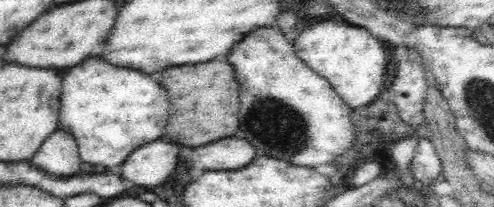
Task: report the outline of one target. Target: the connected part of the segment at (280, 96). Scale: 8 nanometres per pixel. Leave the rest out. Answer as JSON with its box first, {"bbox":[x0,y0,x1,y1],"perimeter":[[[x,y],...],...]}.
{"bbox":[229,28,358,170],"perimeter":[[[281,28],[251,30],[234,45],[229,63],[235,65],[241,99],[241,131],[237,137],[247,139],[255,147],[256,155],[289,161],[306,168],[330,170],[330,166],[351,149],[358,134],[351,118],[353,108],[337,95],[327,79],[299,59],[291,38]]]}

